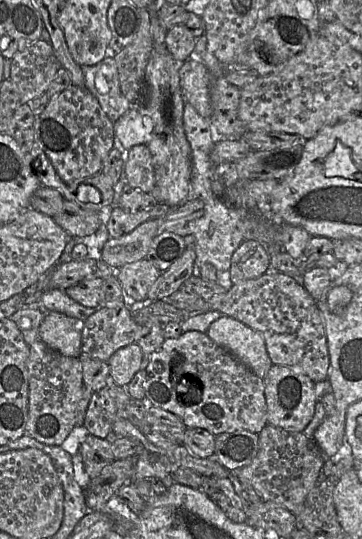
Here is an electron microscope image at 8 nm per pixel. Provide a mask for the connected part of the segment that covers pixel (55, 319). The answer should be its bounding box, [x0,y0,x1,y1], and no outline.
[39,312,82,358]

